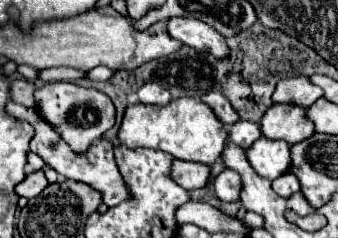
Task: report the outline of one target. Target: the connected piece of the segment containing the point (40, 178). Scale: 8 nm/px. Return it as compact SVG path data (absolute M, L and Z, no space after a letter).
M34 172L34 174L28 174L18 186L16 186L16 194L18 196L24 196L24 198L32 198L32 196L38 196L44 188L48 186L48 180L44 176L44 172Z

